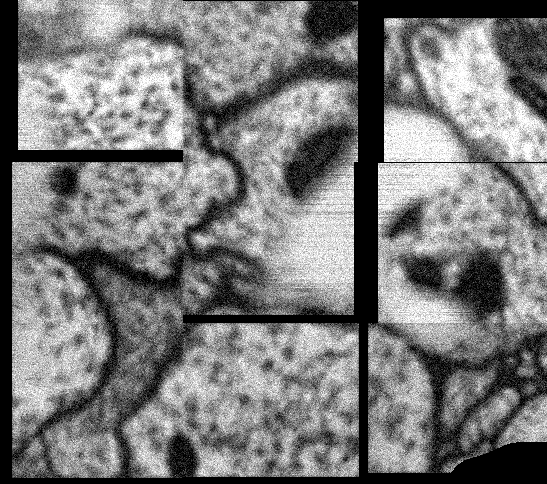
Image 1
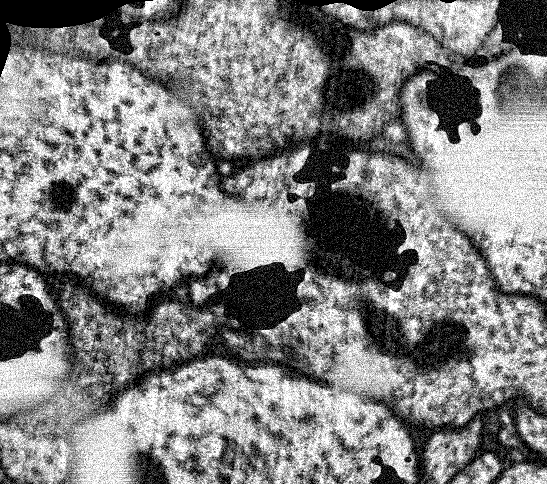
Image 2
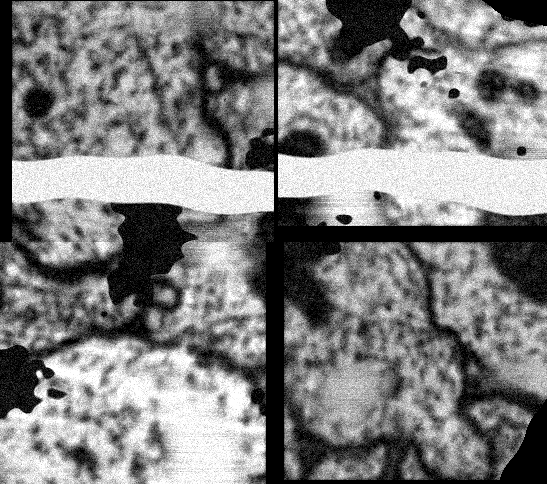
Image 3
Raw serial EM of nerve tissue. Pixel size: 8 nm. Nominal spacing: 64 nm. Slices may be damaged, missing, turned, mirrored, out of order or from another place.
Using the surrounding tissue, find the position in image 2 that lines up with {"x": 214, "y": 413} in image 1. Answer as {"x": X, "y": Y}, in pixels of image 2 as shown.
{"x": 195, "y": 444}

